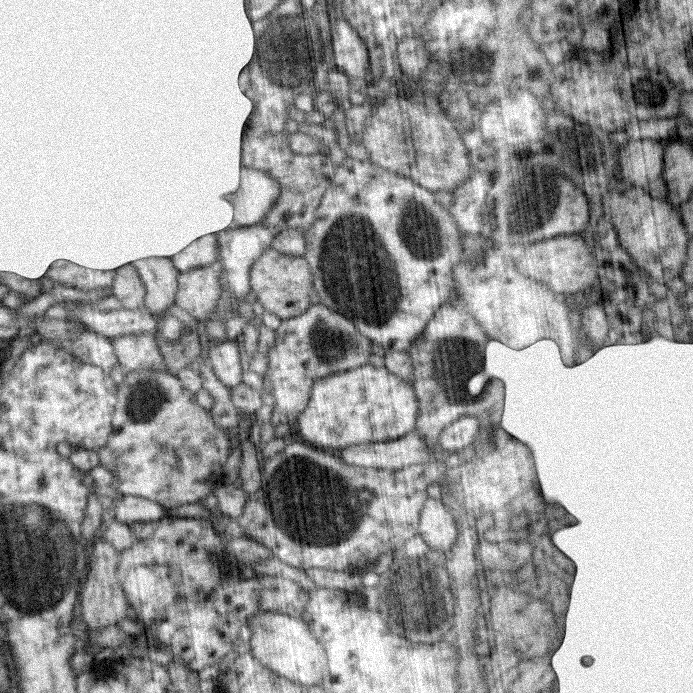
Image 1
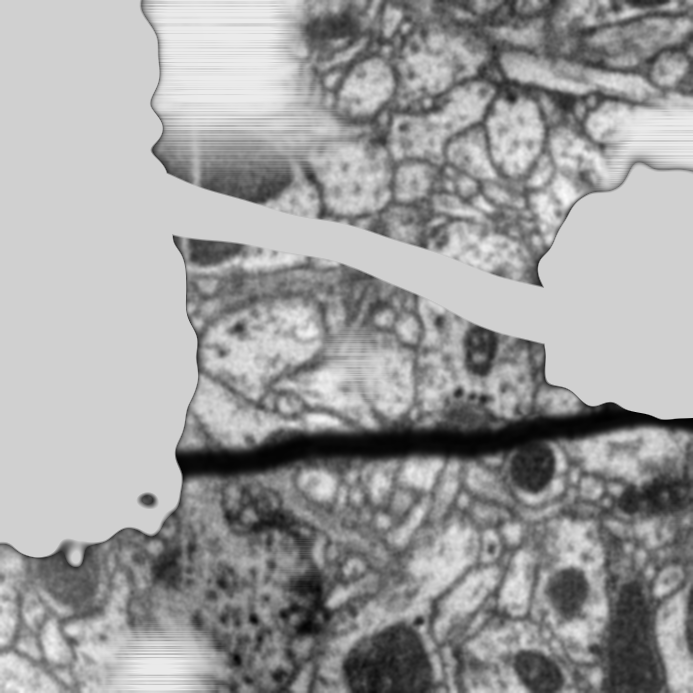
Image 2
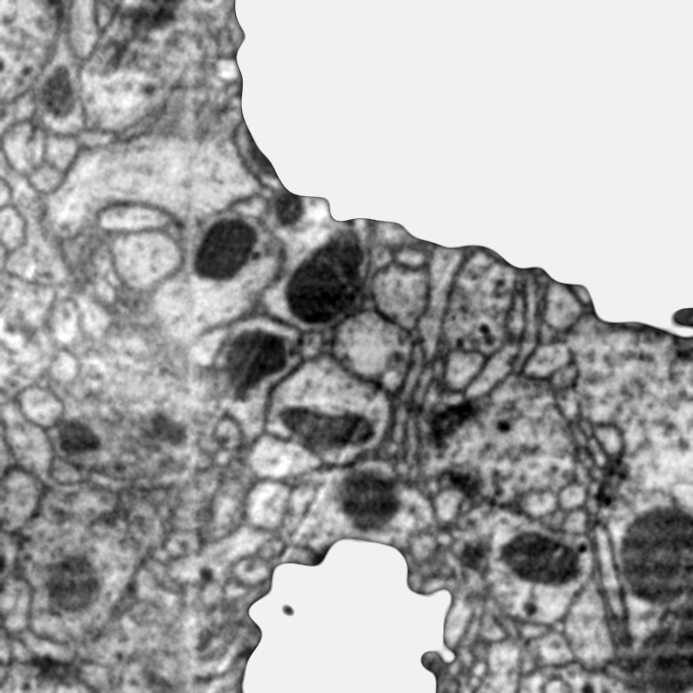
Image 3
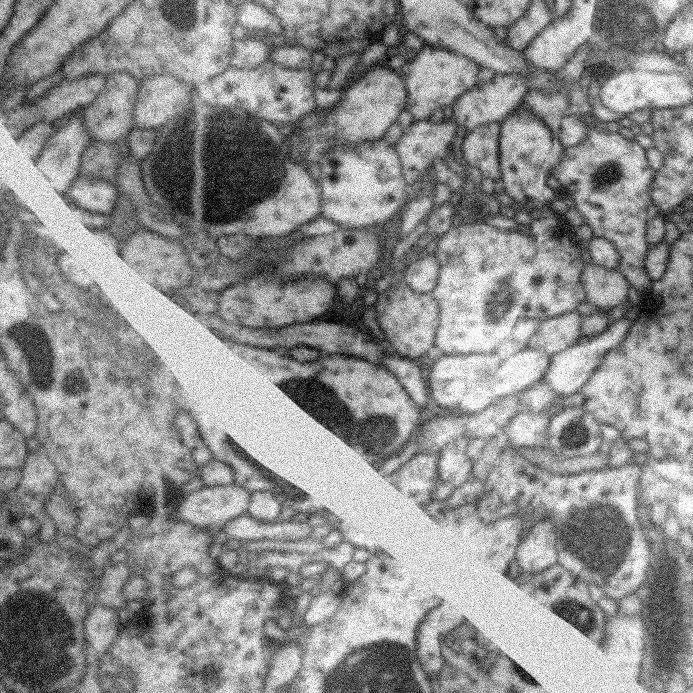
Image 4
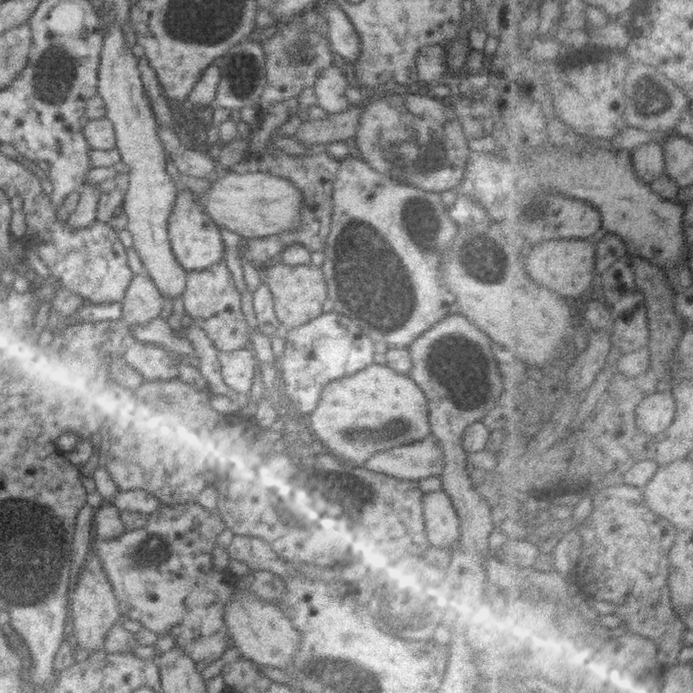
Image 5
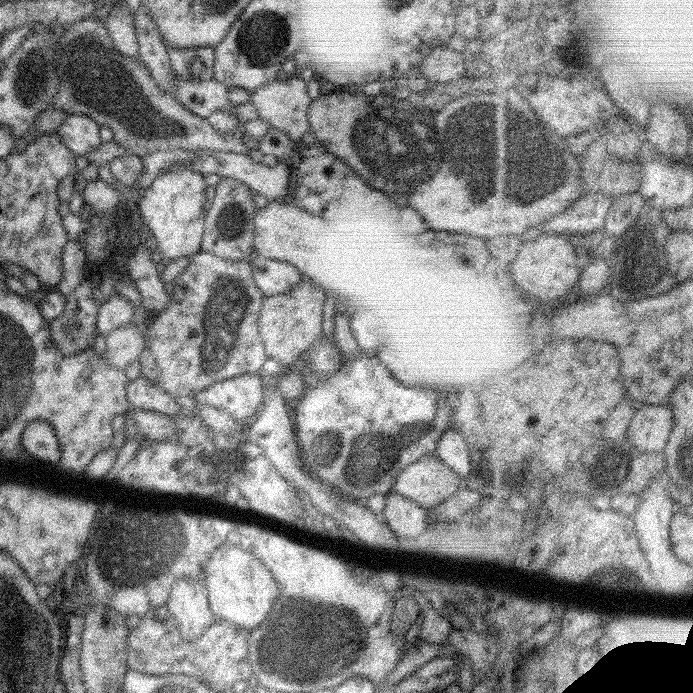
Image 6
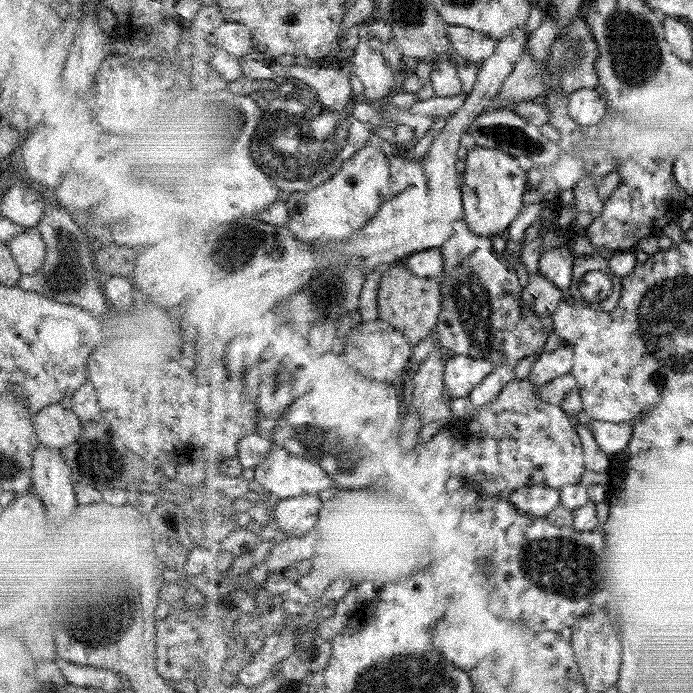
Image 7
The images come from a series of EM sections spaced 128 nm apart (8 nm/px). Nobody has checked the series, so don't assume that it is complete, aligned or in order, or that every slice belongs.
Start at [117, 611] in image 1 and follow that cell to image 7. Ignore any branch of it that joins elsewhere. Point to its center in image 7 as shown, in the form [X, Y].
[600, 651]

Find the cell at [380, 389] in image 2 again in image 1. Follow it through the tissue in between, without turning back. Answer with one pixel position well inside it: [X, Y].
[282, 285]

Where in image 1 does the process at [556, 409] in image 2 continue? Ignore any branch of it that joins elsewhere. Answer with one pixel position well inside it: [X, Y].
[126, 289]

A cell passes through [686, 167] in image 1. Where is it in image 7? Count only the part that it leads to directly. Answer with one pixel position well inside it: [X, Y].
[47, 152]

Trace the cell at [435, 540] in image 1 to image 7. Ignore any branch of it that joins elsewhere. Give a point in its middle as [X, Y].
[298, 516]

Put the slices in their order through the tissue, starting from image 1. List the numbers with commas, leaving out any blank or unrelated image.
1, 5, 3, 7, 6, 4, 2

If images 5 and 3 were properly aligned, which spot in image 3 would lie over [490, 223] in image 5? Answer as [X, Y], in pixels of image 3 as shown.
[211, 219]

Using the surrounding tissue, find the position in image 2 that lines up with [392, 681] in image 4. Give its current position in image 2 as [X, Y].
[405, 663]

